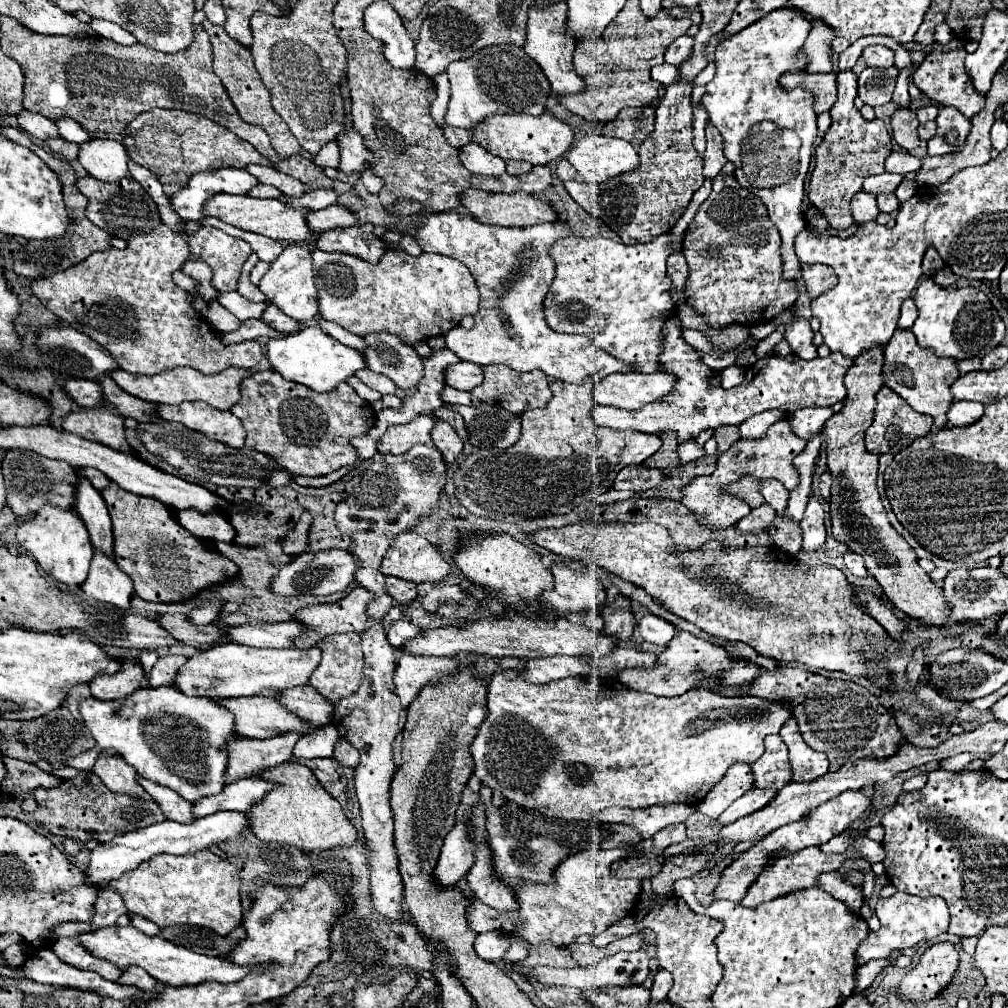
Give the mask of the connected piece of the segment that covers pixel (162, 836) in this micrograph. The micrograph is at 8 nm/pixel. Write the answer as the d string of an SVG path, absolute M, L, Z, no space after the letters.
M216 812L212 816L204 816L198 818L190 824L178 824L174 820L164 820L162 824L152 824L148 828L142 830L134 830L130 834L124 836L116 836L110 844L98 844L92 852L90 852L90 862L88 862L88 870L86 874L86 884L92 886L104 886L110 880L120 878L124 872L134 870L140 862L146 862L148 858L156 856L156 854L194 854L196 850L204 850L212 844L222 844L224 840L236 838L240 836L240 832L248 826L248 818L246 814L240 812Z

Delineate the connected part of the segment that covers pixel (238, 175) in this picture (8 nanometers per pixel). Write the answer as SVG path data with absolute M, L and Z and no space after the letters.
M220 168L192 174L178 194L168 196L172 210L186 222L198 220L206 200L214 194L246 194L258 180L244 168Z

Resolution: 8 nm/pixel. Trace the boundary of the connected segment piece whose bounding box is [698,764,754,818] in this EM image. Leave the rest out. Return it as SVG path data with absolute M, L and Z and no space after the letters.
M734 764L726 774L724 780L718 782L708 796L698 804L698 812L718 818L734 800L744 796L754 786L752 766L748 764Z

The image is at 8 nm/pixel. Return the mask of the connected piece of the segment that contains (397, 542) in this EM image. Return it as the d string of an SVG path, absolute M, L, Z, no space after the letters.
M406 532L406 534L398 534L398 538L394 538L394 542L390 544L390 552L384 554L382 566L378 570L384 576L396 576L396 578L420 584L420 582L444 580L450 574L450 564L442 558L440 550L436 546L432 546L424 536L420 536L416 532Z

